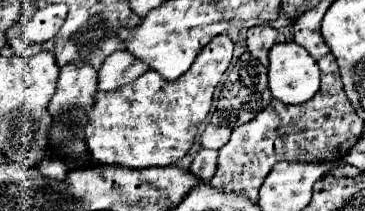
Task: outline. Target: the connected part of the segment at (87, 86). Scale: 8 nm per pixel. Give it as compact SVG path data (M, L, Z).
M70 62L68 66L62 66L56 94L48 104L48 112L56 116L72 104L90 110L94 102L94 94L98 90L96 84L98 84L98 70L94 66L88 66L88 62L80 62L80 64Z

